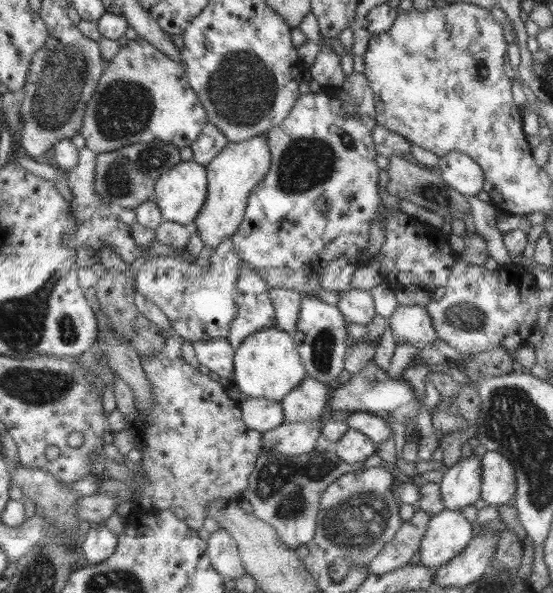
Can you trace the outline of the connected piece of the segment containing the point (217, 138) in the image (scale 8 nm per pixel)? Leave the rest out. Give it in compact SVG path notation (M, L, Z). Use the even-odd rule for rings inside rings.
M208 121L202 128L201 134L197 135L189 146L193 151L193 160L207 166L228 143L227 136Z

